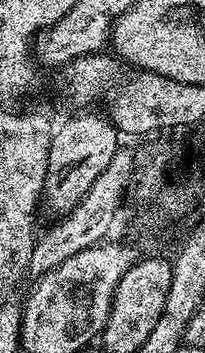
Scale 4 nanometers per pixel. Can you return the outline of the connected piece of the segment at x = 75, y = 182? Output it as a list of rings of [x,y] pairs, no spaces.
[[[78,111],[73,115],[75,117],[64,122],[59,129],[57,126],[50,134],[48,171],[44,175],[41,204],[45,212],[47,209],[57,215],[68,214],[77,207],[92,183],[99,179],[101,172],[120,151],[120,134],[109,117],[98,111]]]

